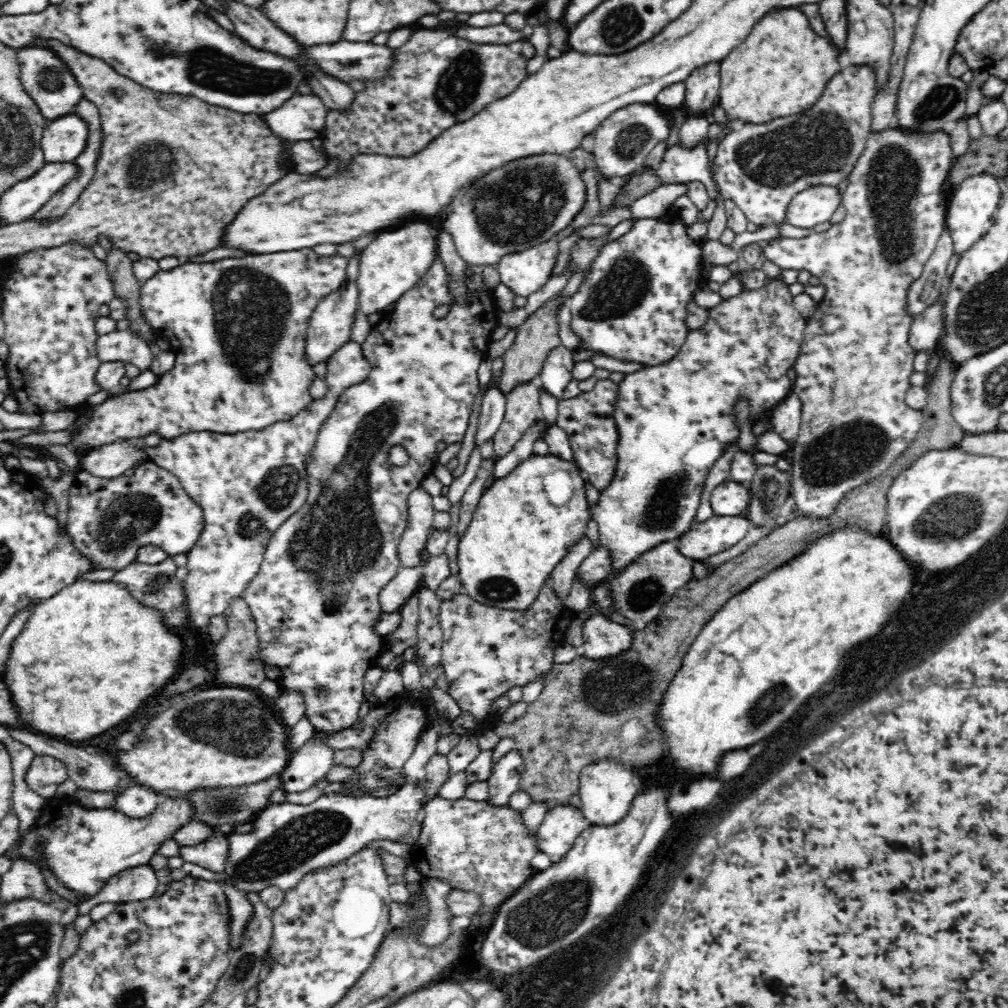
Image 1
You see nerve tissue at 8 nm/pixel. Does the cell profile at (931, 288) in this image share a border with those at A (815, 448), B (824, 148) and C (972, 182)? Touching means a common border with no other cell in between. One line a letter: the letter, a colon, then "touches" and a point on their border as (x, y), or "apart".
A: touches (920, 274)
B: apart
C: touches (951, 237)

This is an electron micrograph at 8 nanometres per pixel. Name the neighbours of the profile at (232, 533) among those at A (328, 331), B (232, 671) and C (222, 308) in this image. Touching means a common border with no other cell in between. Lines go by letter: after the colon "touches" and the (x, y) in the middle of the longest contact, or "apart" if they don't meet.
A: touches (339, 349)
B: touches (232, 604)
C: touches (238, 432)

